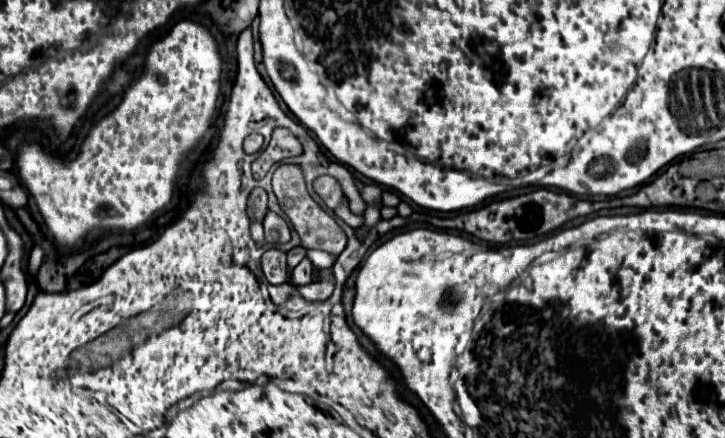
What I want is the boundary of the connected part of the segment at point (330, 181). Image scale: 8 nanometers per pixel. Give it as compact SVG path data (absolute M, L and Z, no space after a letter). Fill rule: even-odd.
M330 175L318 177L314 181L314 191L322 197L326 207L330 207L330 209L336 209L344 201L344 191L342 191L340 183L334 177L330 177Z

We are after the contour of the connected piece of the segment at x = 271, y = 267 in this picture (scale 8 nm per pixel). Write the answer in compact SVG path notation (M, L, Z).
M268 249L262 255L262 271L272 285L286 281L286 253L280 249Z

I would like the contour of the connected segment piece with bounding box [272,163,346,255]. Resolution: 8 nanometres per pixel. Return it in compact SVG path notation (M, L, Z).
M292 163L280 165L272 177L272 189L274 189L274 195L278 197L282 211L288 215L292 227L296 229L300 237L300 245L304 249L322 249L322 251L340 255L340 251L346 247L346 235L338 227L338 223L310 197L304 181L304 171L300 165L292 165Z

